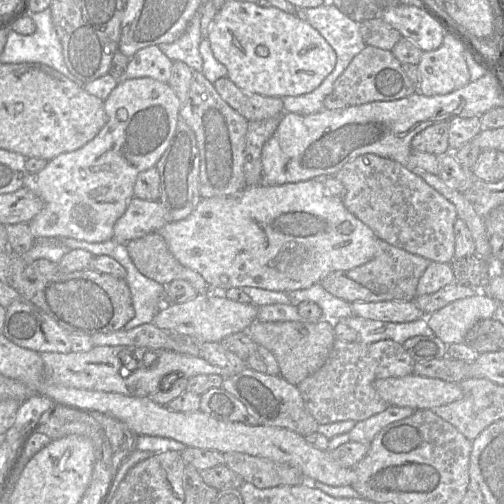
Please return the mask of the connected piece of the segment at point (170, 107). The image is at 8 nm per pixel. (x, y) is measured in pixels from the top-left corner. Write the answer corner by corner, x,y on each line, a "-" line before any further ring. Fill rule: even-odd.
149,77
118,80
117,86
112,90
108,98
104,101
104,108
108,116
108,120
101,131
83,147
75,151
62,153
56,156
52,160
48,161
48,164
44,169
37,173
28,174
25,178
23,187
26,187
34,192
43,201
42,210
28,223
33,236
36,239
66,237
90,243
100,243
112,240
115,223
125,213
130,200
134,197
134,184
137,176
147,169
155,167
159,159
166,151
176,131
178,121
180,119
180,110
182,105
183,104
179,100
175,91
168,83
163,83
-
119,109
127,110
128,117
126,120
120,121
118,119
117,112

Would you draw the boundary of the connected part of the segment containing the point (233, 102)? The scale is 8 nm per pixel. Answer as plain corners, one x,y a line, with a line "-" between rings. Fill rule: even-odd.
228,77
219,78
213,84
221,98
249,122
261,121
285,113
281,97
246,93

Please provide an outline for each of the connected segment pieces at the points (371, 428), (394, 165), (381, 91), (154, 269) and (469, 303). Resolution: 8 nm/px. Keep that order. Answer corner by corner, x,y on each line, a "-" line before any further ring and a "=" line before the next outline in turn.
389,406
383,412
357,422
349,432
350,440
370,444
381,429
411,416
414,412
410,407
=
371,153
346,163
334,176
345,187
344,206
379,239
430,261
453,261
456,207
420,176
394,160
=
367,45
350,62
334,83
333,93
348,105
362,105
377,101
393,101
408,97
416,92
416,85
408,78
402,64
392,51
=
158,232
131,240
126,247
136,268
147,278
165,286
174,280
185,280
199,293
212,290
202,275
183,266
172,255
166,241
=
479,291
471,297
455,300
426,317
434,335
447,346
464,343
468,330
478,321
492,318
497,302

